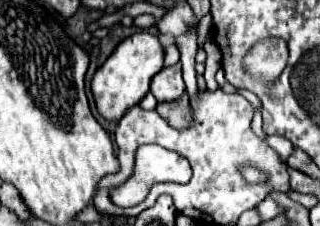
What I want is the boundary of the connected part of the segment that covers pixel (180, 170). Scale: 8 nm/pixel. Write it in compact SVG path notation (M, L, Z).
M151 145L151 147L139 147L137 155L135 155L135 171L129 177L129 181L125 181L125 185L117 187L111 193L111 199L119 205L119 207L133 207L135 203L139 203L141 199L145 199L151 191L151 187L155 183L187 183L191 179L191 169L189 169L189 161L185 161L185 157L167 151L159 145Z

